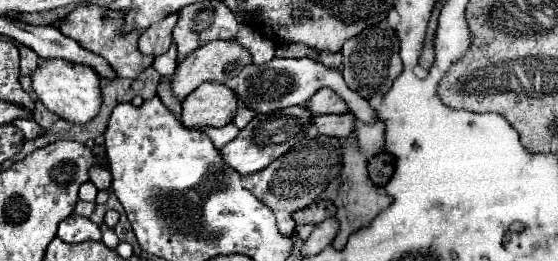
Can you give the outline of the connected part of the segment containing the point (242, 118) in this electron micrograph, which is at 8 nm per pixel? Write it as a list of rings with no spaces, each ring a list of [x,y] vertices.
[[[240,104],[238,114],[234,116],[234,120],[232,120],[232,122],[234,122],[234,124],[240,128],[240,130],[242,130],[242,128],[244,128],[244,126],[246,126],[246,124],[248,124],[248,122],[254,118],[254,116],[256,116],[256,112],[254,112],[254,110],[250,110],[250,106]]]

